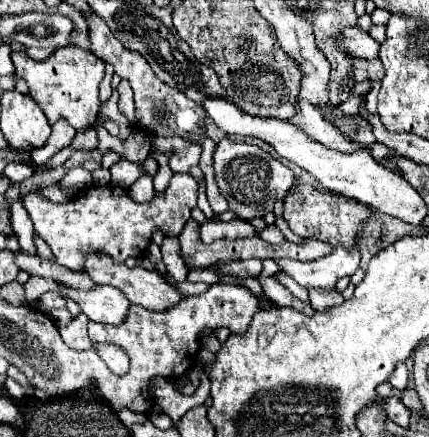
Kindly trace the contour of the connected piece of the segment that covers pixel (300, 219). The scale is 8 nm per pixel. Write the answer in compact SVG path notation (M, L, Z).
M308 183L296 185L294 191L290 191L284 197L284 213L282 213L290 231L294 231L306 239L310 237L310 239L330 243L332 247L336 247L336 245L354 247L358 229L372 215L374 215L374 211L368 209L366 205L358 203L356 199L342 197L336 191L334 193L324 191L324 189L318 189L316 185L308 185Z

